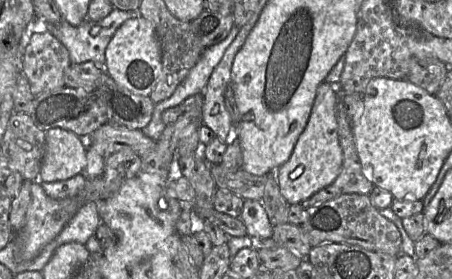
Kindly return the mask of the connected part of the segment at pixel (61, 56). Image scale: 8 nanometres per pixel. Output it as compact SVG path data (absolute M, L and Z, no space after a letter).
M49 30L34 33L22 57L22 73L26 76L35 97L64 87L64 74L70 65L68 50Z

